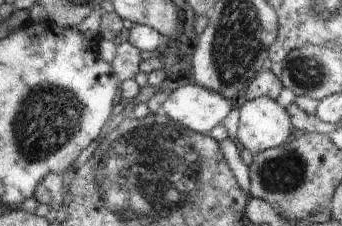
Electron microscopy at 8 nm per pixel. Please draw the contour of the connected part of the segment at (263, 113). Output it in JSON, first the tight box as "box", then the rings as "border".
{"box":[237,96,292,155],"border":[[[260,96],[240,103],[237,144],[253,155],[282,145],[292,132],[287,108],[278,106],[270,96]]]}

